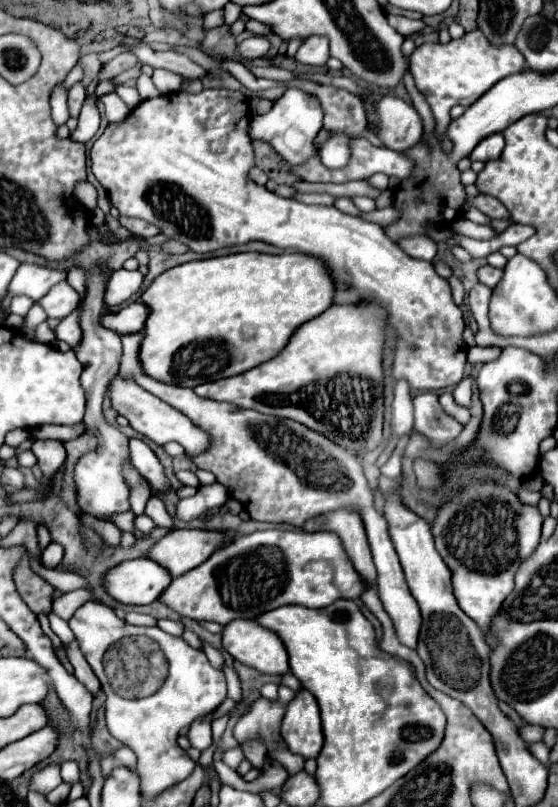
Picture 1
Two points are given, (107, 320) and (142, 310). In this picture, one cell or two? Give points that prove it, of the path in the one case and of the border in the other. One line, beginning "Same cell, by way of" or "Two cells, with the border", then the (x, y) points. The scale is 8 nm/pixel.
Same cell, by way of (133, 314)

